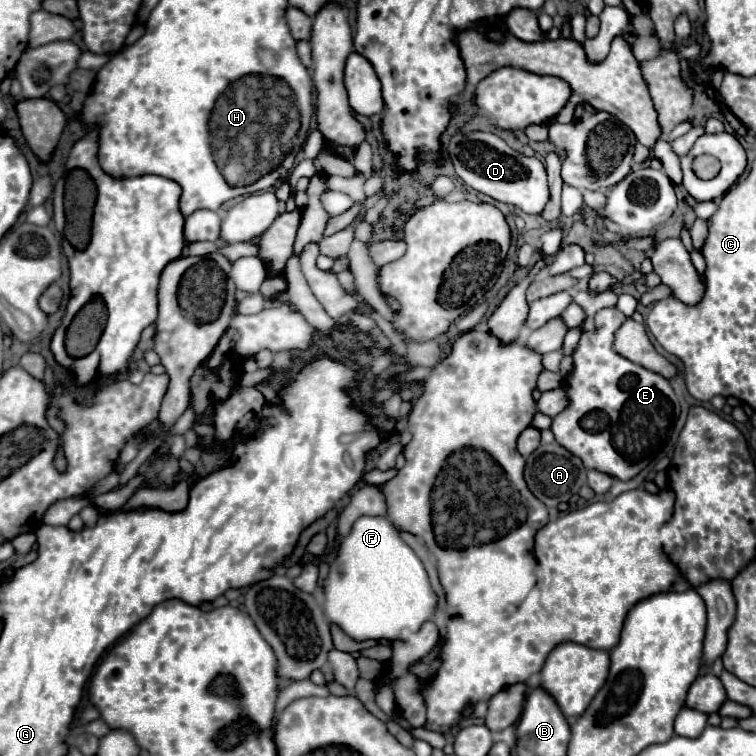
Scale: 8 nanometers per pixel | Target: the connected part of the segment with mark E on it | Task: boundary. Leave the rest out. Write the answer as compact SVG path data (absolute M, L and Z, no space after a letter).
M599 309L595 313L595 333L583 331L575 351L573 351L573 371L563 379L563 389L569 395L569 405L553 419L551 431L555 435L555 441L561 443L561 447L565 447L567 451L573 451L573 455L577 455L587 469L597 469L603 471L607 475L613 475L615 479L627 481L633 479L639 471L643 471L651 457L651 453L657 451L659 441L665 441L667 435L671 435L671 429L679 417L679 397L675 395L671 383L621 357L617 351L613 351L613 335L615 331L625 323L625 315L619 309Z

